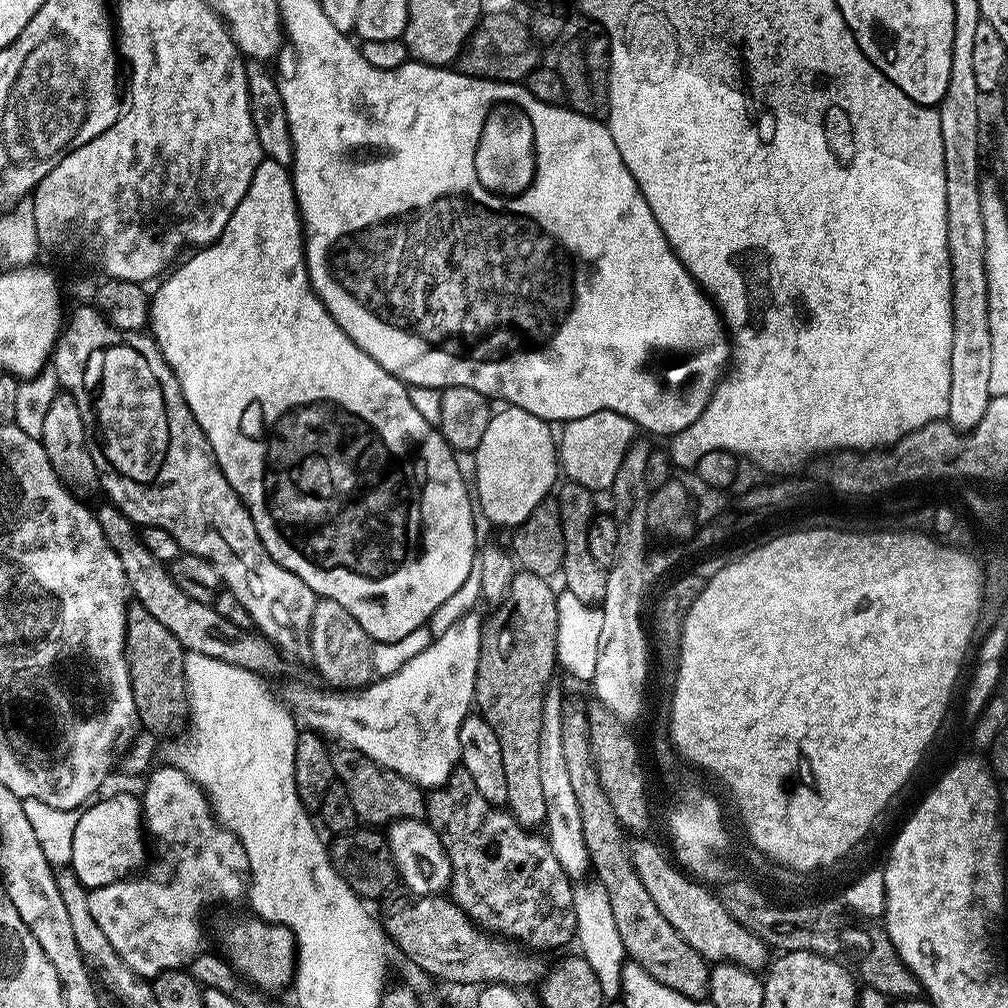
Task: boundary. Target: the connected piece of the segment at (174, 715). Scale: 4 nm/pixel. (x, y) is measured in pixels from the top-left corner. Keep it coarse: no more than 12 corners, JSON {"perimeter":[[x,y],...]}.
{"perimeter":[[145,610],[128,614],[139,723],[189,715],[186,649]]}

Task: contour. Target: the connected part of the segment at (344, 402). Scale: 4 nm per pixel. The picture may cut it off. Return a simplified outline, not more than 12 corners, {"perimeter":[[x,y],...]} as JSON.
{"perimeter":[[289,165],[150,296],[288,569],[373,641],[477,567],[474,496],[312,287]]}

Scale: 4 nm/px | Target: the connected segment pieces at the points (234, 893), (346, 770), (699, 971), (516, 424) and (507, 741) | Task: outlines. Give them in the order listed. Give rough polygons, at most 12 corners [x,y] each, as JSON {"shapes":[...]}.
{"shapes":[[[163,767],[142,791],[164,861],[93,888],[127,968],[155,978],[203,949],[204,904],[245,899],[240,839]],[[357,748],[332,754],[335,779],[372,826],[425,815],[420,785]],[[583,711],[562,754],[627,955],[688,997],[709,961],[666,920],[599,781]],[[493,415],[476,456],[482,516],[512,530],[557,487],[553,425]],[[517,571],[484,620],[474,701],[507,807],[547,818],[539,754],[558,592]]]}

